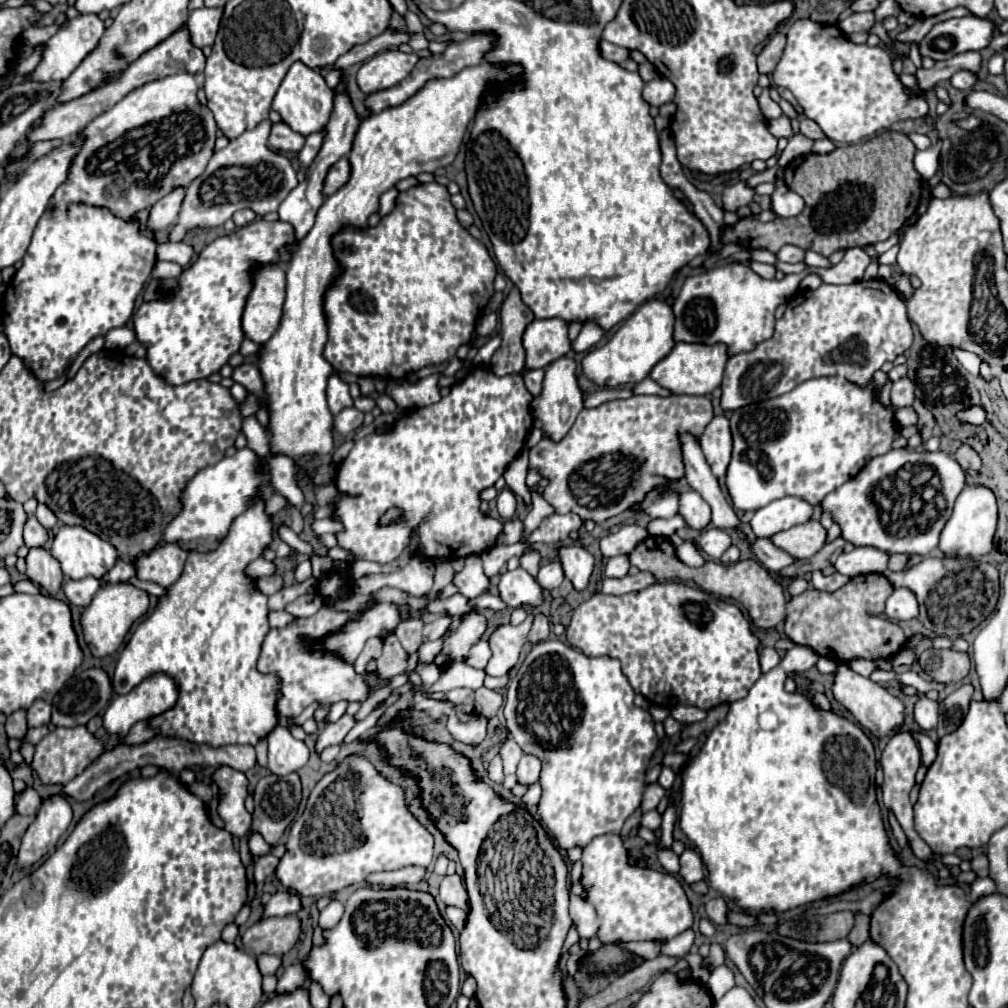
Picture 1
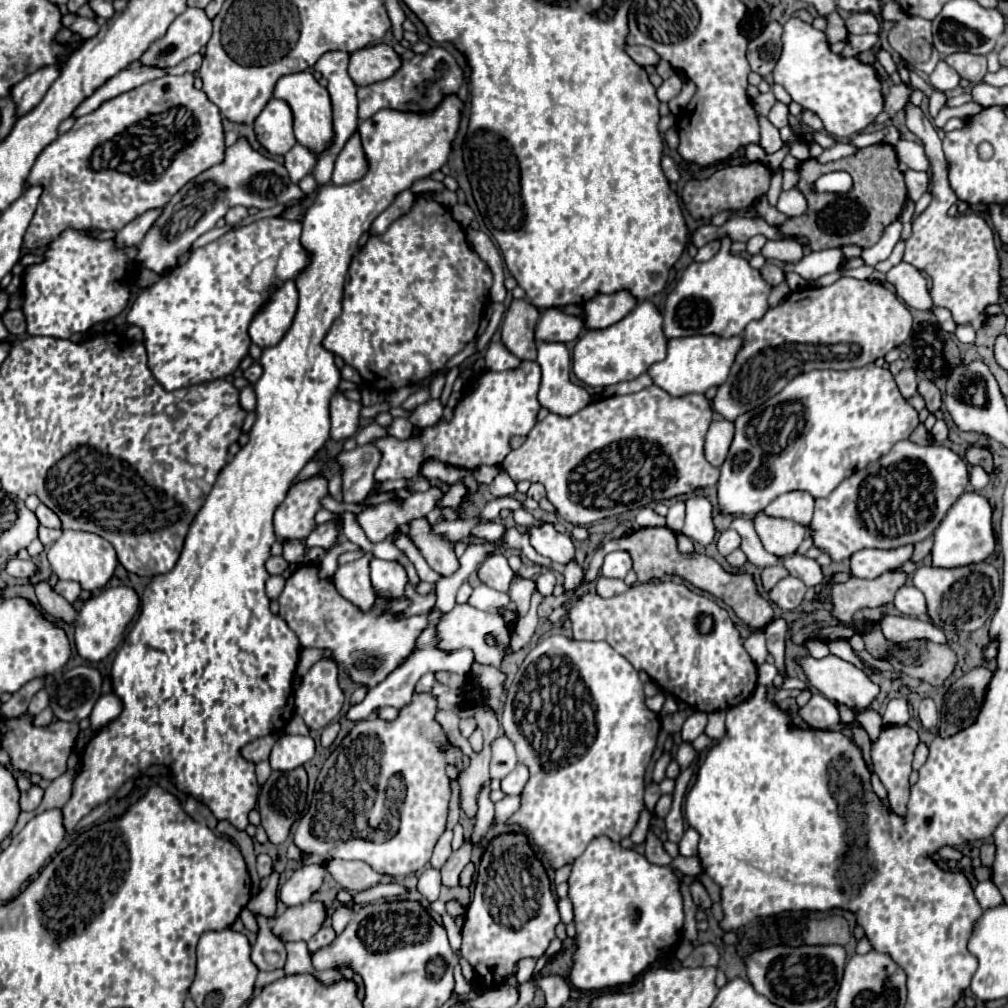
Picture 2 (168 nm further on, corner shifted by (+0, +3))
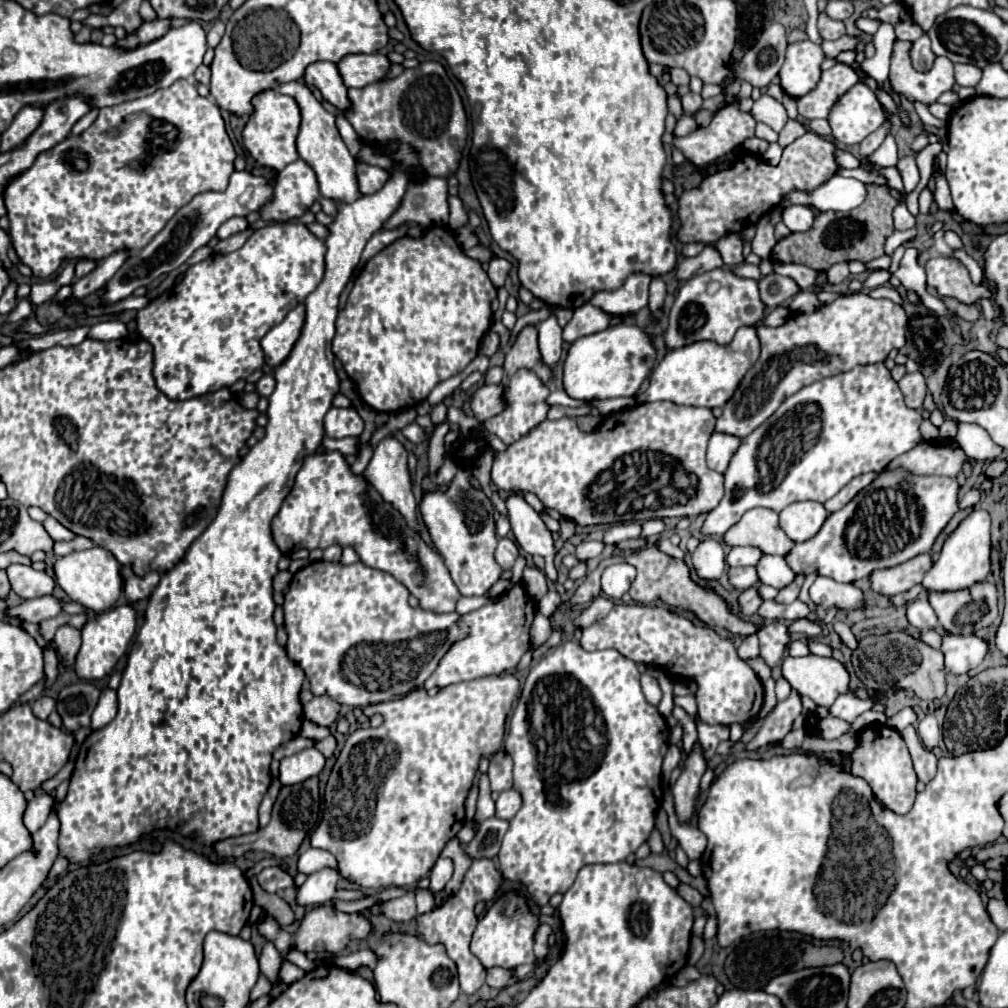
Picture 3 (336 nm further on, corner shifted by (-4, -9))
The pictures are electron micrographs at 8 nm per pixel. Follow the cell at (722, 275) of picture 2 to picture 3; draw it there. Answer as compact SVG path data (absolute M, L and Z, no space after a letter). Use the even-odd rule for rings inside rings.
M724 268L704 272L700 276L690 278L680 288L668 316L668 328L664 336L666 346L674 350L700 340L730 344L738 328L756 326L764 318L764 308L766 304L762 304L756 280L740 278L732 270Z

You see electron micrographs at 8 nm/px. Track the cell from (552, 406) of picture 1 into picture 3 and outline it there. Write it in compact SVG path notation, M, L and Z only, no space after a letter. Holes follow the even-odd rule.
M554 316L538 326L538 342L544 364L554 370L562 358L562 328L558 326Z

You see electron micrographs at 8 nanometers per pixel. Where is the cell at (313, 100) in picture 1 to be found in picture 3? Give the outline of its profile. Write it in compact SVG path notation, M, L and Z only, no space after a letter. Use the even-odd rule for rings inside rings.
M288 82L282 84L278 88L280 94L292 96L298 106L300 106L300 114L302 114L302 124L300 124L300 134L296 140L298 146L298 154L302 160L306 160L312 170L318 176L318 184L320 184L320 194L324 198L332 198L334 202L354 202L360 192L358 192L358 182L356 182L356 168L354 168L354 158L350 156L344 140L338 134L336 128L336 116L330 114L312 94L312 90L304 84L304 82Z

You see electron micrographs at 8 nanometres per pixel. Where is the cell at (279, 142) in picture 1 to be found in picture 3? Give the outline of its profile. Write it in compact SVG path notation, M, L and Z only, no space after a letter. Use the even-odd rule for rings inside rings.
M274 90L260 92L254 96L254 114L250 116L248 124L244 126L244 146L252 154L252 158L272 170L282 170L286 164L292 164L298 160L296 152L296 136L298 136L298 126L300 126L300 108L294 102L294 98L278 94Z

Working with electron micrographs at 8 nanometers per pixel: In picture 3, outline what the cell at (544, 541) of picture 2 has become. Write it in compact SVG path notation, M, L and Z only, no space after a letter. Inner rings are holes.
M520 494L508 496L506 506L518 546L530 556L542 556L546 560L546 566L552 566L558 550L554 546L552 532L544 526L538 512L534 512L534 508Z

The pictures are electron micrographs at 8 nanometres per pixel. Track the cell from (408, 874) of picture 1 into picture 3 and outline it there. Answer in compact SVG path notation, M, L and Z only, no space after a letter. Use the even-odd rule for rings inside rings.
M308 848L308 850L306 850L304 854L300 854L300 858L298 858L298 872L306 874L306 876L310 876L310 874L314 874L314 872L326 868L326 866L338 870L338 868L336 868L336 866L338 866L336 858L334 858L330 852L320 850L320 848Z

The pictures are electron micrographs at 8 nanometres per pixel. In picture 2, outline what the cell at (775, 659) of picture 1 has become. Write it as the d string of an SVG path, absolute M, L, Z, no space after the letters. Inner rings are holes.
M756 630L752 632L748 638L742 640L746 652L750 654L750 658L760 666L766 662L766 656L768 656L768 650L766 650L766 640L764 640L764 632Z

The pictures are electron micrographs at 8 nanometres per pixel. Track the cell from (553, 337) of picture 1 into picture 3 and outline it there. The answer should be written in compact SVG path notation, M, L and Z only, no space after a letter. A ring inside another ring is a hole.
M584 304L582 308L574 310L574 318L566 324L562 338L564 338L564 342L572 344L574 340L578 340L582 336L606 330L608 326L610 326L610 316L608 314L594 308L592 304Z

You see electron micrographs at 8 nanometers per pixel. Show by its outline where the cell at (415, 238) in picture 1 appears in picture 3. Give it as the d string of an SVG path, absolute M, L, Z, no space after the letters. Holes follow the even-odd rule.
M434 228L434 230L424 232L420 238L404 236L404 238L396 240L394 244L386 246L372 260L368 260L366 266L364 266L364 270L360 272L360 278L356 278L354 288L350 292L350 298L348 298L344 310L338 314L338 320L336 320L336 336L334 336L334 342L332 342L332 352L344 364L346 374L356 382L356 388L358 388L362 400L370 408L374 408L376 412L396 412L396 410L402 410L402 408L412 408L418 402L422 402L436 388L436 384L440 384L440 382L444 382L444 380L448 380L448 378L452 378L456 374L460 374L474 360L474 356L478 354L480 340L486 334L486 330L490 328L490 320L492 320L490 302L494 298L496 298L496 290L494 290L488 274L484 272L482 264L476 262L476 260L472 260L472 258L468 258L462 252L460 244L456 242L454 232L448 232L446 228Z

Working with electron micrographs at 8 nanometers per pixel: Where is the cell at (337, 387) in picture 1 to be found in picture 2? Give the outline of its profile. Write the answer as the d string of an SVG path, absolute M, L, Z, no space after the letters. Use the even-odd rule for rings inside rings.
M340 392L332 396L330 400L330 420L332 420L330 438L346 440L346 438L356 436L358 422L360 422L360 410L362 410L360 402L352 402L344 398Z

